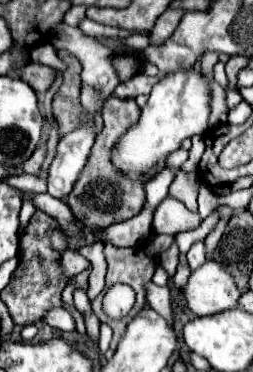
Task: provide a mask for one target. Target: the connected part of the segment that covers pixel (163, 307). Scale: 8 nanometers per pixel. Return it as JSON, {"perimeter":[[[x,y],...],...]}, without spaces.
{"perimeter":[[[154,282],[146,284],[146,302],[156,308],[156,312],[160,312],[170,324],[172,324],[172,312],[170,312],[170,288],[164,286],[156,286]]]}

